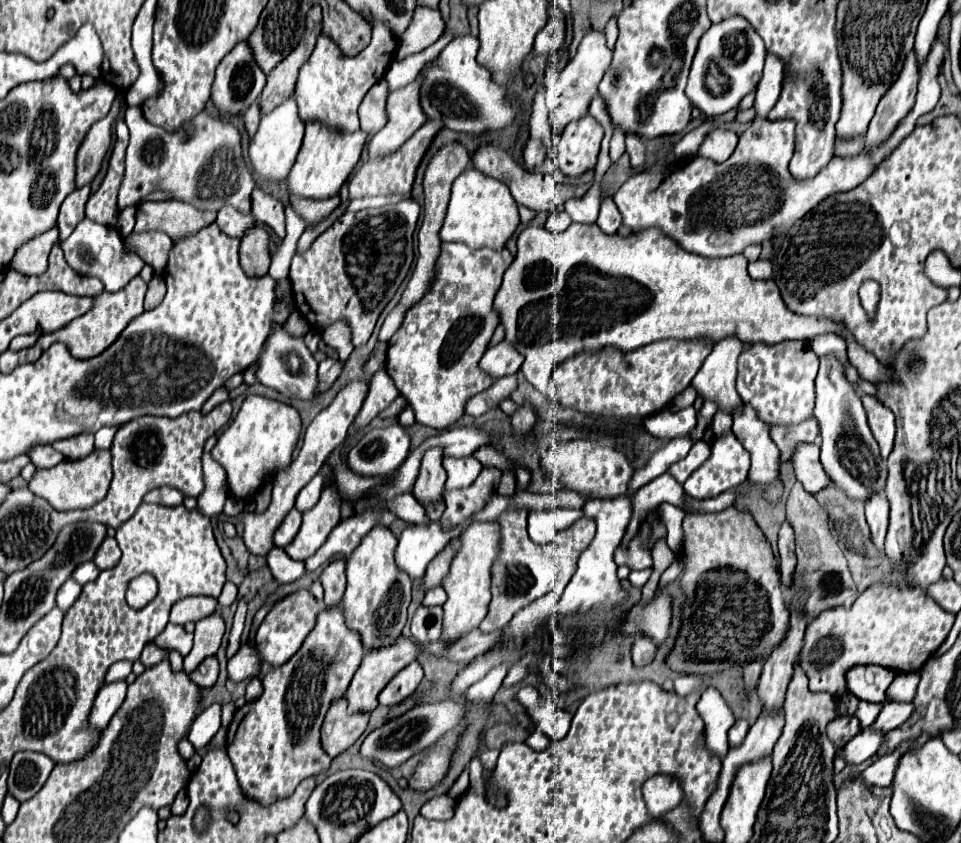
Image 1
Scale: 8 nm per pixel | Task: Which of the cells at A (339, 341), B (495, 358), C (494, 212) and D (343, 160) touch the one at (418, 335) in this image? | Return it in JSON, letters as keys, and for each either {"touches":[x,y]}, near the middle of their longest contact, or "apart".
{"A":"apart","B":{"touches":[483,369]},"C":{"touches":[474,247]},"D":"apart"}

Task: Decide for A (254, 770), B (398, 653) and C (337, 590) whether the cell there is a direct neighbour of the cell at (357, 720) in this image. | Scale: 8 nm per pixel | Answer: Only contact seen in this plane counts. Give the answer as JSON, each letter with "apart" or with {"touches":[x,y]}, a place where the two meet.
{"A":{"touches":[321,728]},"B":{"touches":[351,712]},"C":"apart"}

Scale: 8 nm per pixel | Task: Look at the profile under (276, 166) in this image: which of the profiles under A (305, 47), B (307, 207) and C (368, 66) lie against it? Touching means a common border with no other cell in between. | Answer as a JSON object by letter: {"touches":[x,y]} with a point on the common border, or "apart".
{"A":{"touches":[278,105]},"B":"apart","C":{"touches":[297,110]}}

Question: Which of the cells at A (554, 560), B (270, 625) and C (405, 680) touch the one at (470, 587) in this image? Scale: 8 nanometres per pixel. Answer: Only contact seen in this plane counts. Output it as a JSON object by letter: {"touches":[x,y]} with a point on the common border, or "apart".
{"A":{"touches":[492,563]},"B":"apart","C":"apart"}

